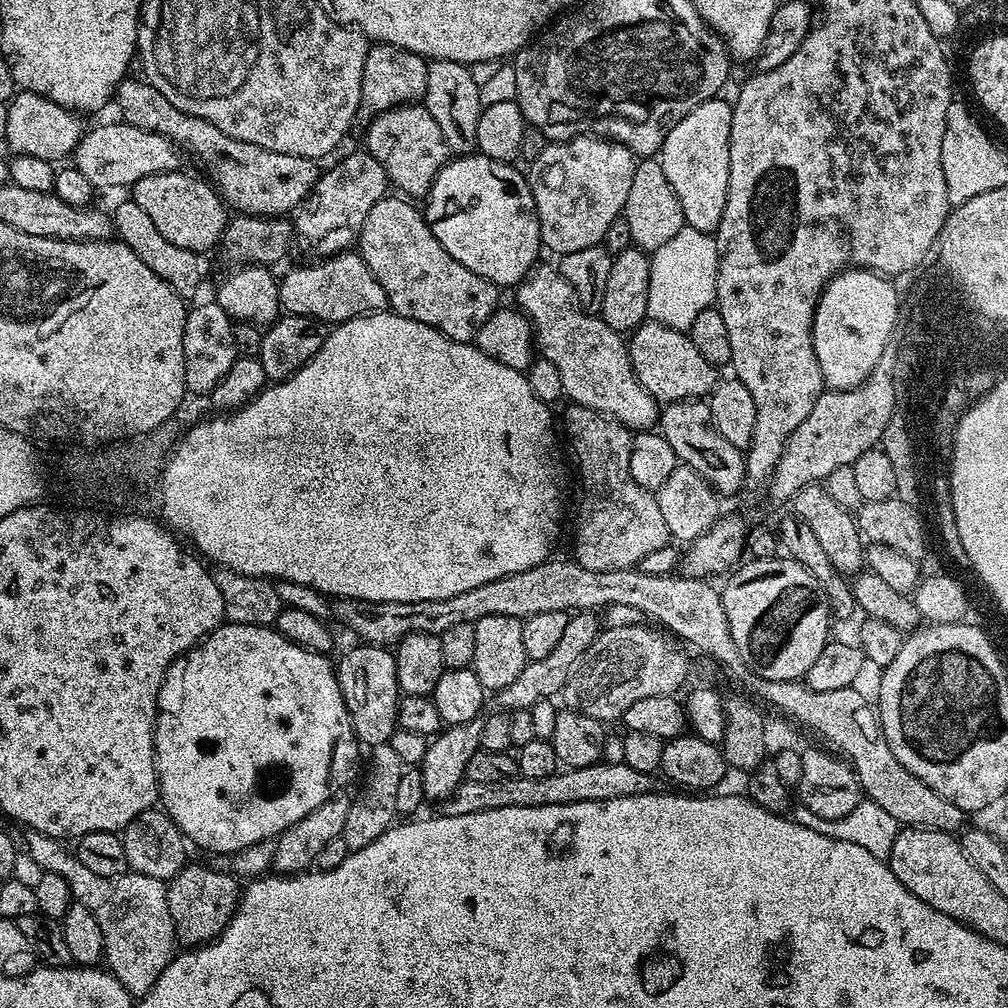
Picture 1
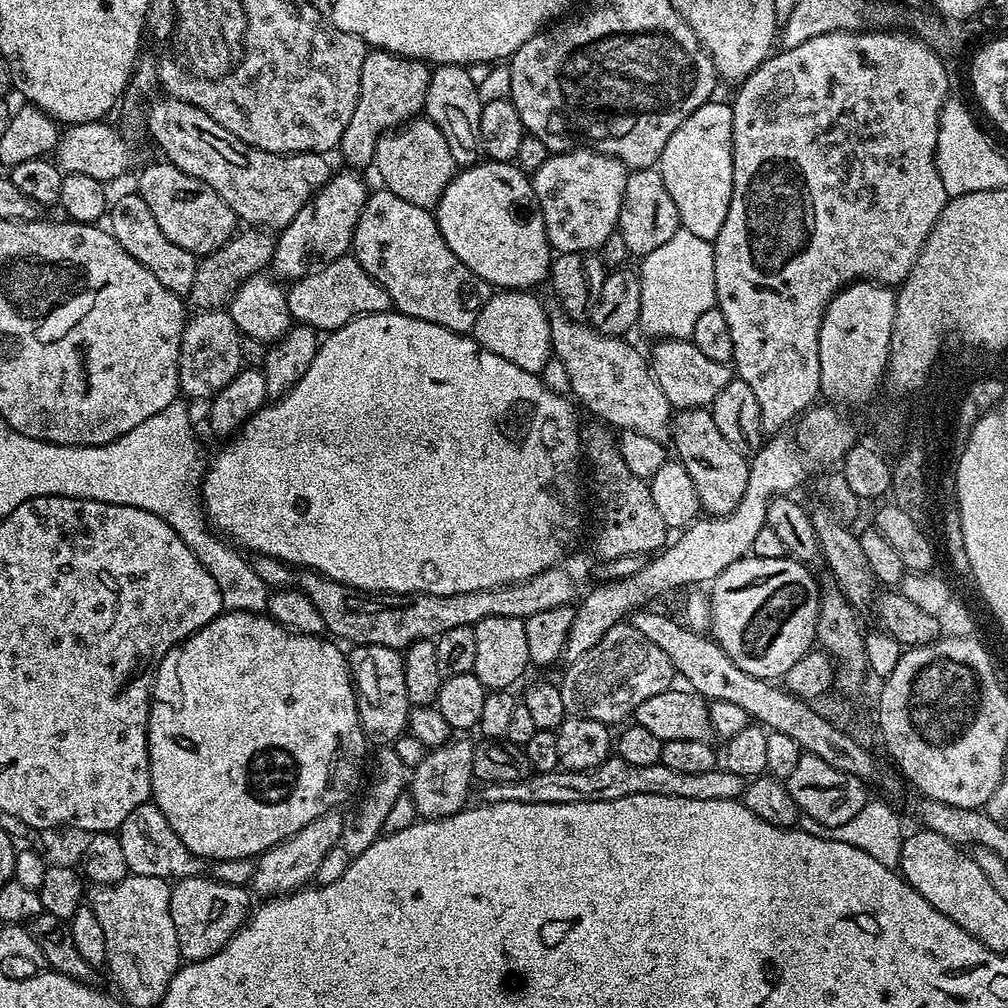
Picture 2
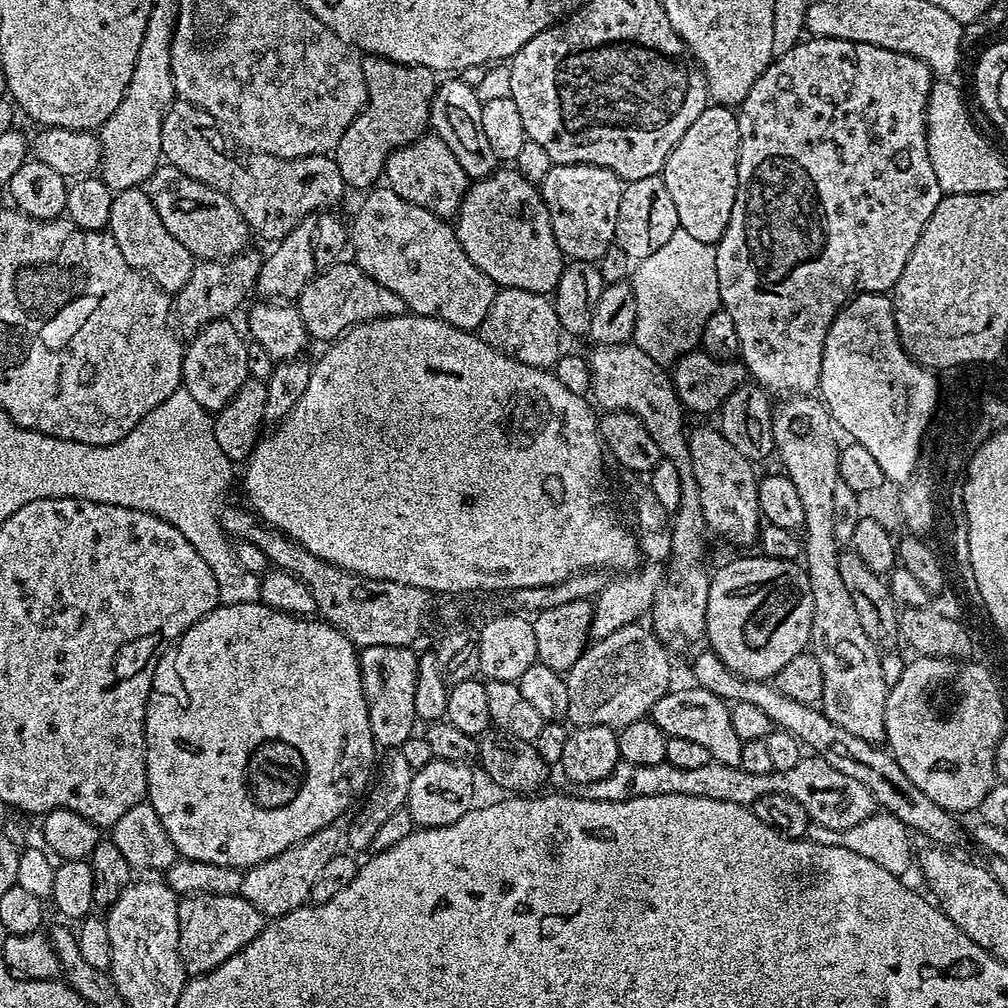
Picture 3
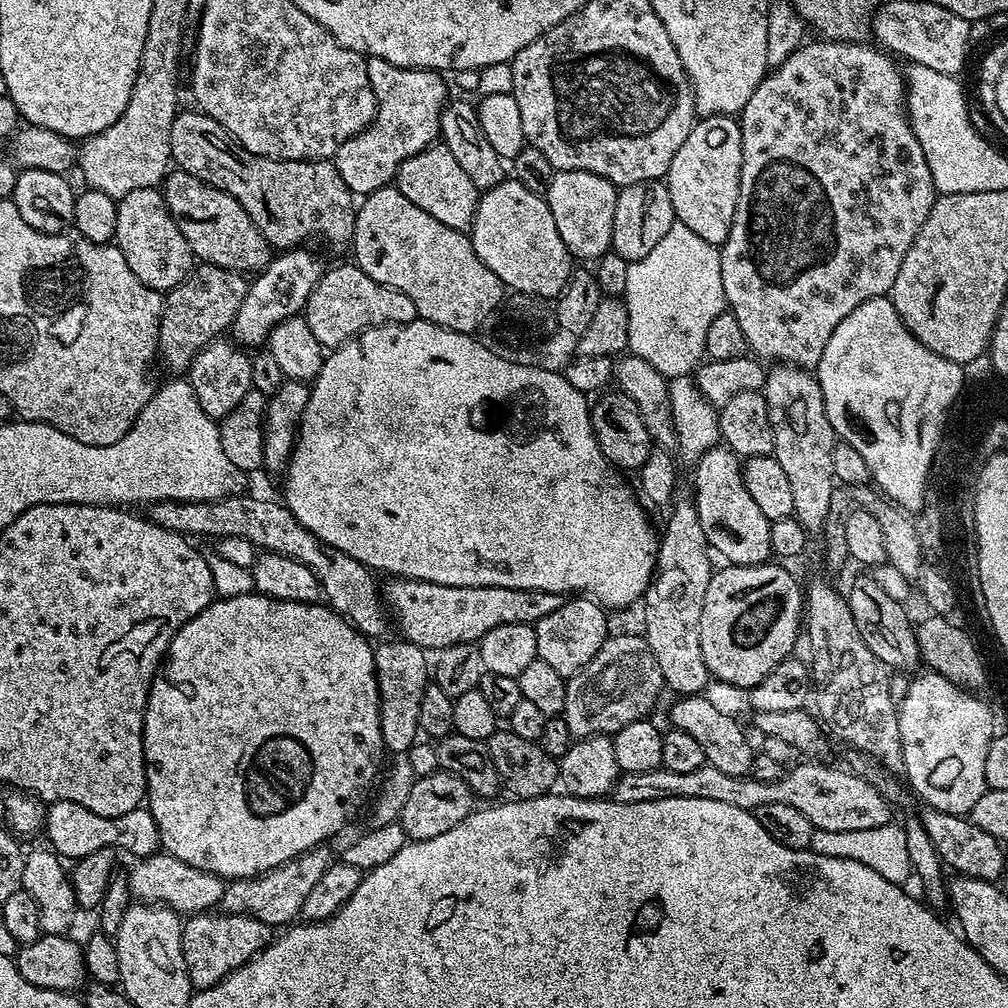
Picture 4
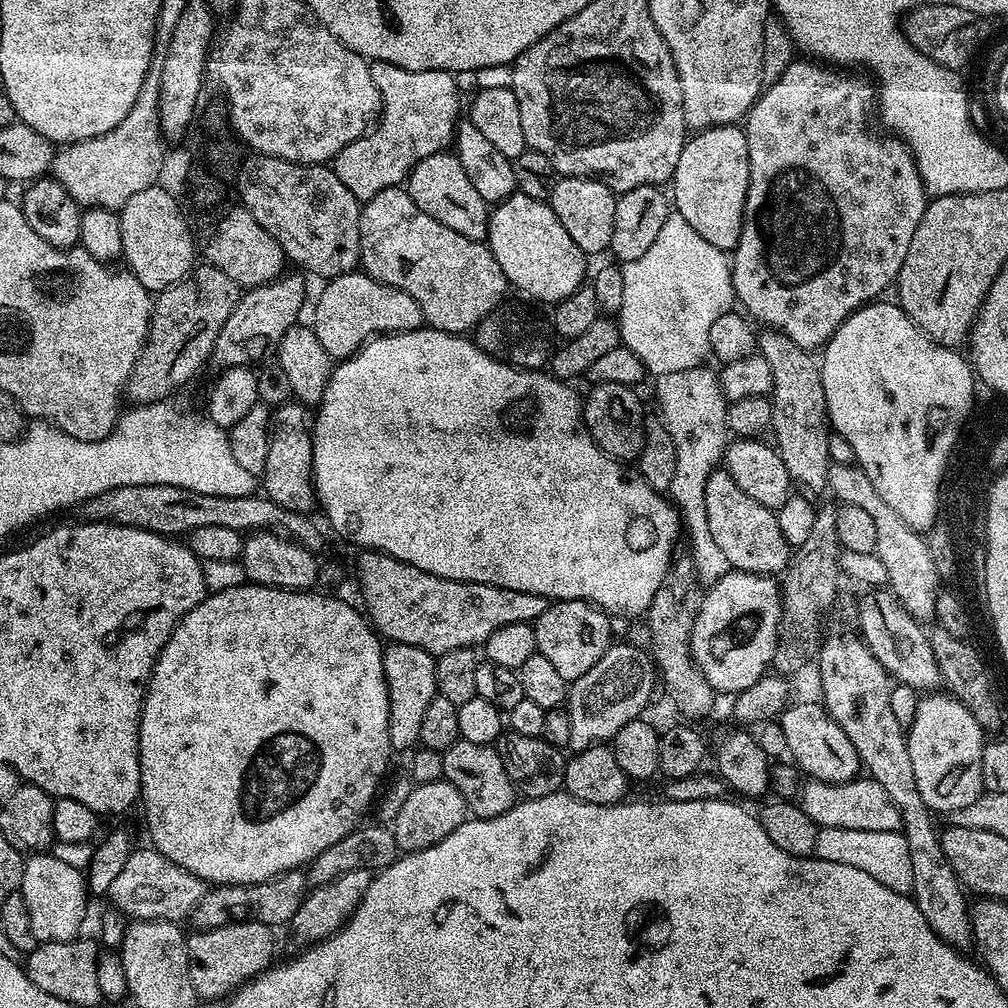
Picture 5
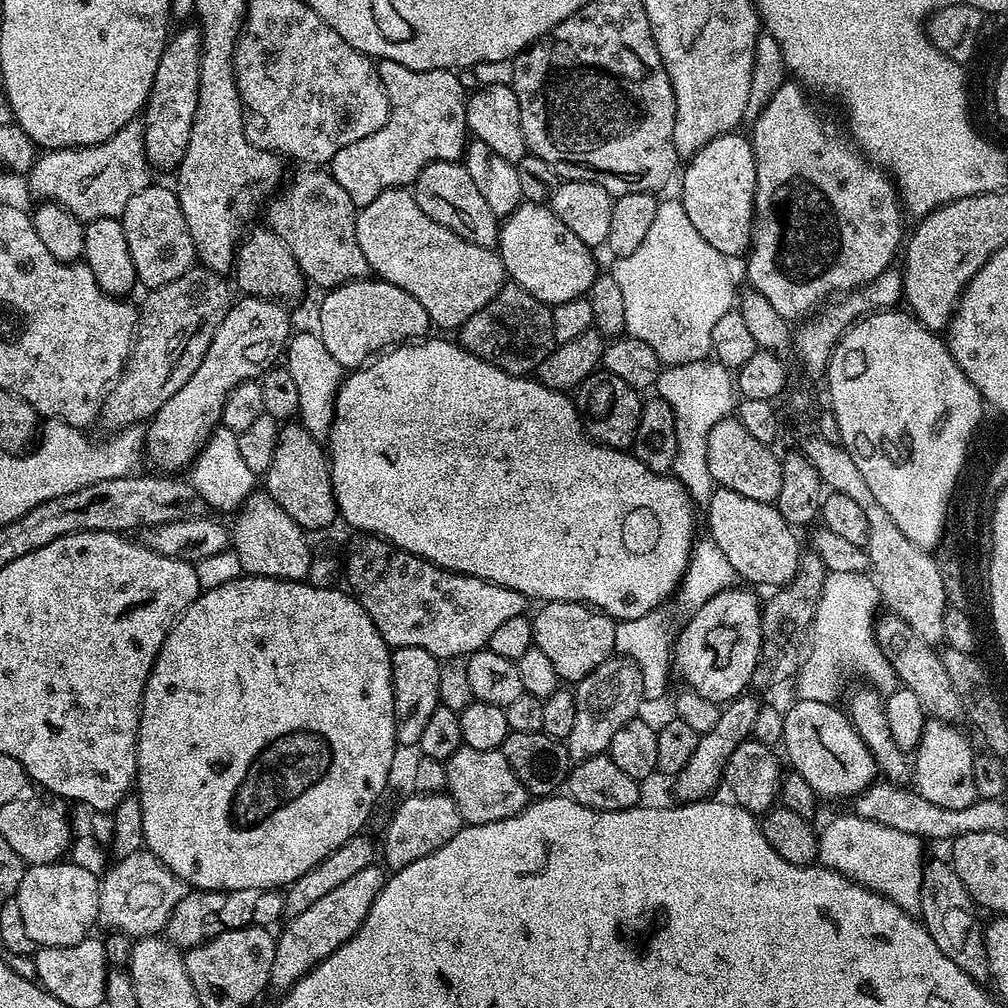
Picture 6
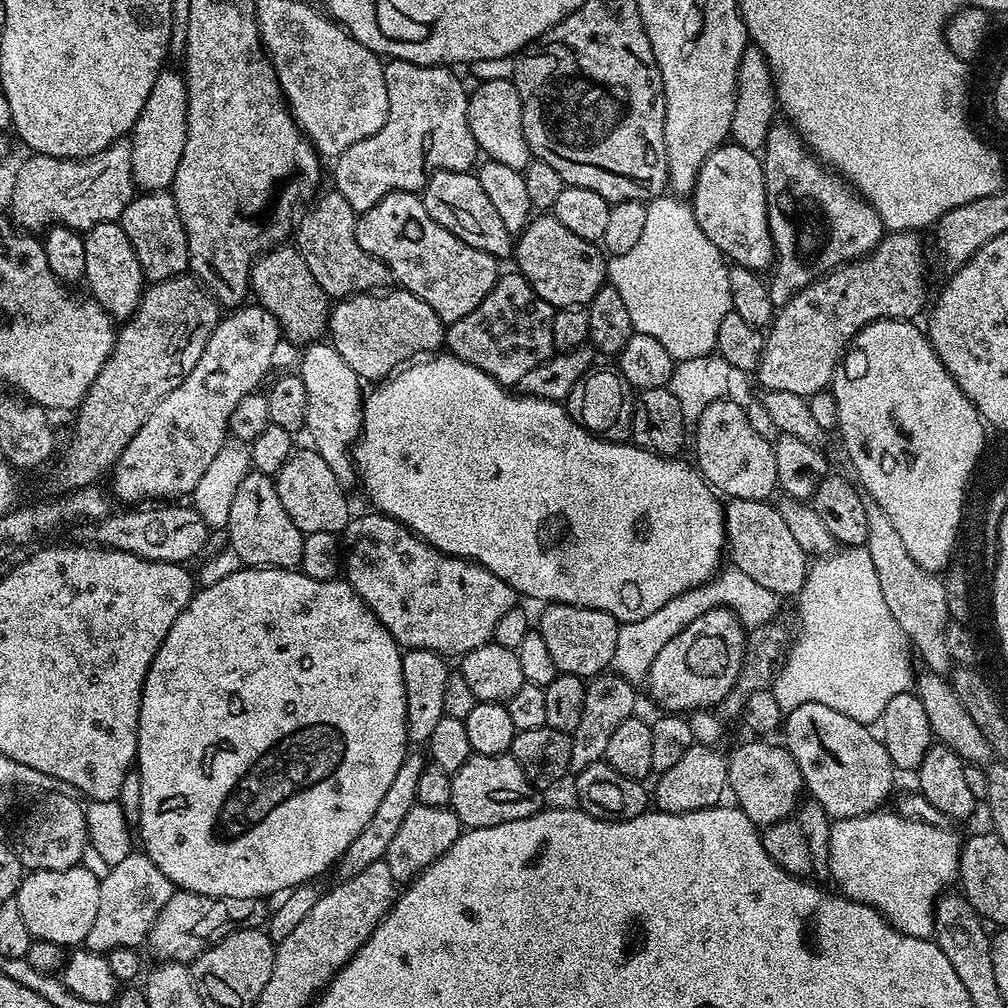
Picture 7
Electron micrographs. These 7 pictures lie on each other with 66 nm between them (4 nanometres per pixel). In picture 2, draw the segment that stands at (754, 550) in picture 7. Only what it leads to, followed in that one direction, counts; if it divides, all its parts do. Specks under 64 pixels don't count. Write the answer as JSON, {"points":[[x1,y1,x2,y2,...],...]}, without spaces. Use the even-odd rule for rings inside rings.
{"points":[[686,408,675,413,672,421,671,447,676,447,675,455,680,463,686,466,686,474,694,482,694,488,698,490,700,507,709,517,725,516,730,514,742,502,742,496,746,494,748,485,749,457,743,456,730,442,726,442,726,437,714,426,714,418,708,408]]}

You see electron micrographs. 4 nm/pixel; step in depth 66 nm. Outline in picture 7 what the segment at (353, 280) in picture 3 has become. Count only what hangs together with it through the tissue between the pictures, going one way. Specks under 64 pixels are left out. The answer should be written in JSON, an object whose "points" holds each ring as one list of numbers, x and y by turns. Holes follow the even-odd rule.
{"points":[[384,290,379,294,345,296,343,300,333,303,328,313,330,343,338,350,342,362,347,362,354,370,354,374,358,374,364,382,383,381,401,366,407,365,413,358,435,353,439,349,436,347,444,344,446,325,438,318,438,314,434,314,434,310,430,310,430,306,426,306,422,298,403,290,392,291]]}

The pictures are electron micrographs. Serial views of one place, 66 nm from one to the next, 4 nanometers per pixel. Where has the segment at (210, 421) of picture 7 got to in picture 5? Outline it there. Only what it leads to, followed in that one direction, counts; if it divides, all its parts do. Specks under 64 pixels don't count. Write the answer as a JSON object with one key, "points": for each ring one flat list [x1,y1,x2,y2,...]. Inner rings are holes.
{"points":[[281,275,270,284,249,288,241,295,212,348,211,359,217,360,221,369,252,366,263,361,264,351,271,344,272,347,279,345,280,339,297,327,299,320,296,319,299,318,300,307,304,304,305,277,288,275]]}

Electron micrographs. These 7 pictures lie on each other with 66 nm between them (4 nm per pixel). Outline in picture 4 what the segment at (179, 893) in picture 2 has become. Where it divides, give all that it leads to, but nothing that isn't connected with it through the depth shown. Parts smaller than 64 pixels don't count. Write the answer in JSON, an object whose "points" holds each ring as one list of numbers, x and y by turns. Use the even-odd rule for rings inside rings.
{"points":[[192,914,183,921,182,958,186,962,188,977,193,989,214,986,225,980,231,972,238,970,268,947,274,932,269,925,258,922,253,916,229,916,219,914]]}

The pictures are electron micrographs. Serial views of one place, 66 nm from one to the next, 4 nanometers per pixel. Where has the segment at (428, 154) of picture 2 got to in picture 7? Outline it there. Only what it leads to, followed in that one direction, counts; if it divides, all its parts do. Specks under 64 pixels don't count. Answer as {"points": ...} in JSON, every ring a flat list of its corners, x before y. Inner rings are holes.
{"points":[[471,171,431,173,428,183,422,189,422,199,426,214,430,214,438,226,450,230,450,234,462,238,466,246,474,246,474,250,482,250,500,262,513,255,514,233,506,230,506,222,502,222,502,217,494,210,486,190,482,190,479,175]]}

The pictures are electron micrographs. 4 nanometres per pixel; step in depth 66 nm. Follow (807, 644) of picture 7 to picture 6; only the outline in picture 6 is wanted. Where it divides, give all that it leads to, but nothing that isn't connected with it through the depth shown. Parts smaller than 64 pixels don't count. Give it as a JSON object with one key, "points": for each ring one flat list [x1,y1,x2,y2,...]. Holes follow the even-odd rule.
{"points":[[863,572,827,573,816,613,813,614,808,656,794,677,794,685,800,691,799,699,827,704,839,701,840,687,844,684,847,672,865,676,869,685,880,690,887,689,893,683,893,670,876,645,876,606,878,607,878,593,871,575]]}

